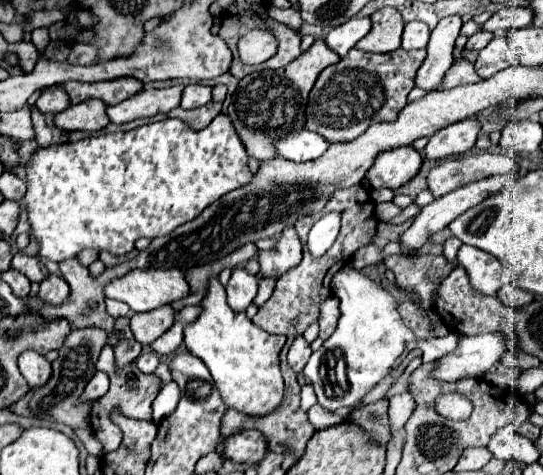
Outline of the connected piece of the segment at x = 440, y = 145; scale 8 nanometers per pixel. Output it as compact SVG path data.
M476 118L450 124L430 138L430 142L424 148L424 156L428 160L444 160L448 156L466 154L474 146L478 132L480 124Z

